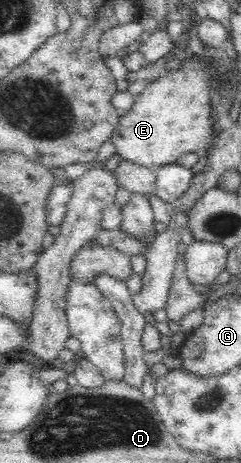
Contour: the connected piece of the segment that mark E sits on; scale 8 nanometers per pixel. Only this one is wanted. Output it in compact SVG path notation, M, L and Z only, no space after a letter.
M193 56L186 58L183 63L177 70L168 70L165 77L159 77L151 83L147 82L146 88L134 96L132 107L121 113L117 127L110 137L121 159L154 169L157 166L176 162L185 153L193 152L198 156L203 156L211 147L215 139L214 135L217 134L214 133L214 123L217 122L217 117L212 115L213 99L207 92L206 83L218 85L215 68L206 66L205 61L196 60Z

